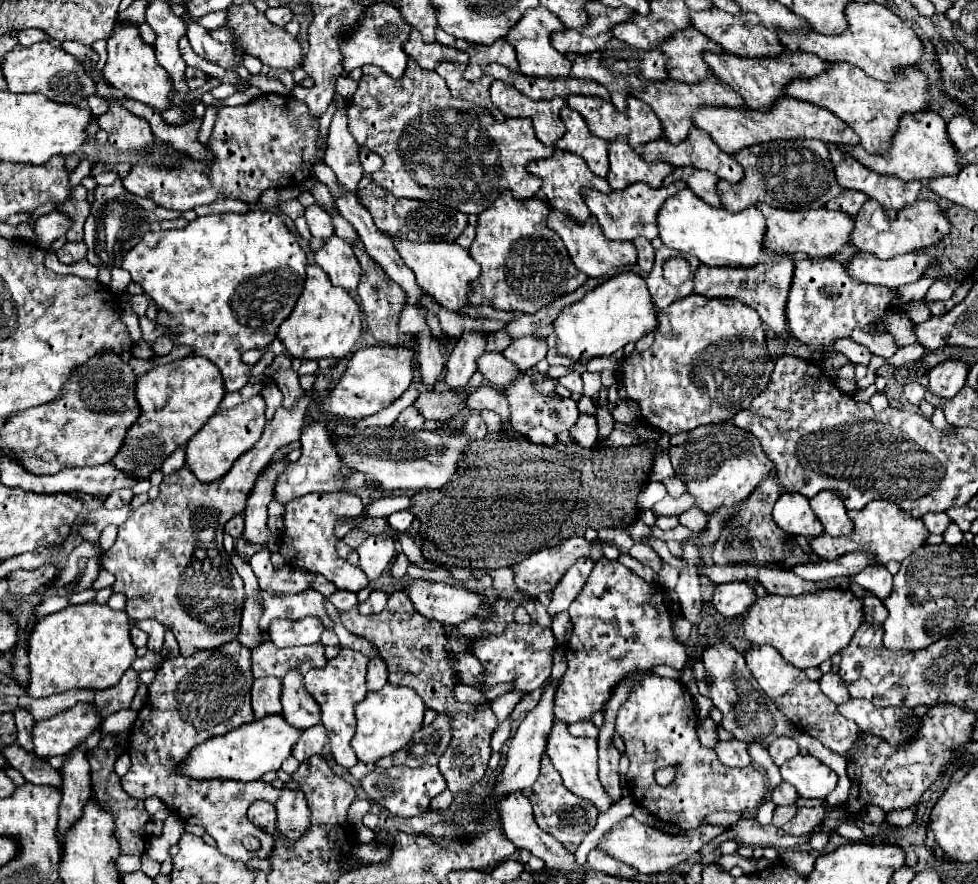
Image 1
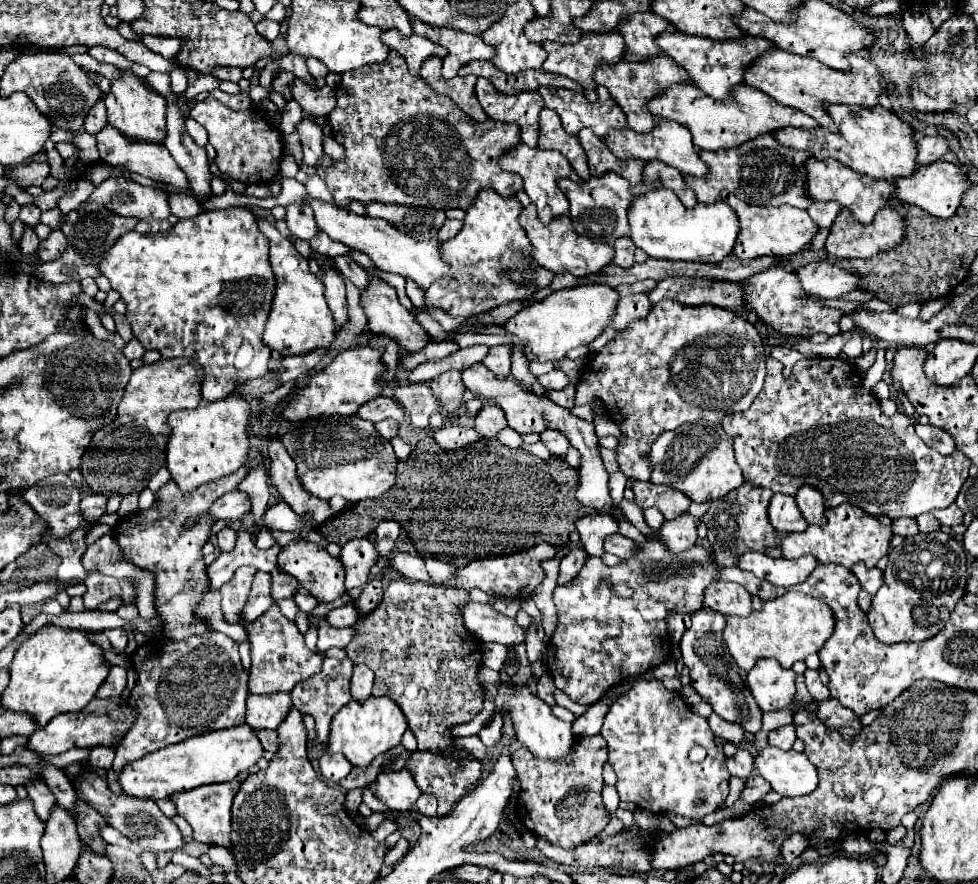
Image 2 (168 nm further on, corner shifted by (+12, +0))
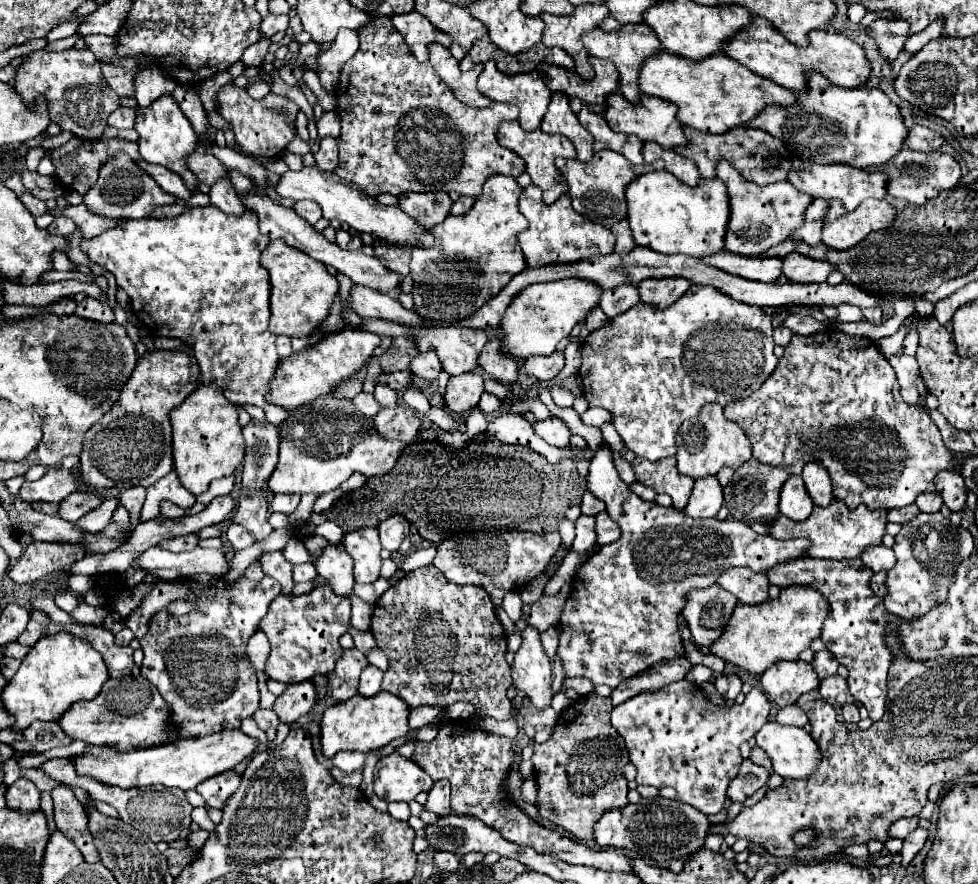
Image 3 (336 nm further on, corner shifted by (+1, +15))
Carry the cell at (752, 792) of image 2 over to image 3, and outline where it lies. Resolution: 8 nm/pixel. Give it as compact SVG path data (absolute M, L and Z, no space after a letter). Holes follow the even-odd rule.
M744 760L738 776L728 786L728 798L732 802L744 802L758 788L762 788L766 784L768 776L770 776L770 772L766 768L762 768L758 764L752 764L750 760Z

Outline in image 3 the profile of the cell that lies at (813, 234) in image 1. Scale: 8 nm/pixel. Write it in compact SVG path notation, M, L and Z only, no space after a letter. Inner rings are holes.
M726 160L718 162L716 178L720 178L730 192L730 224L726 226L724 248L734 254L758 256L768 248L784 242L792 230L802 226L804 210L812 202L810 196L798 192L790 182L774 182L768 186L748 182Z

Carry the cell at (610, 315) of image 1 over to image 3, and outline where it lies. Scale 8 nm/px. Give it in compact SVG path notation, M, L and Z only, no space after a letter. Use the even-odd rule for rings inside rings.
M568 278L558 282L530 284L508 304L502 320L502 352L514 358L548 356L556 350L556 344L572 332L572 326L586 318L588 310L598 306L602 290L594 282Z

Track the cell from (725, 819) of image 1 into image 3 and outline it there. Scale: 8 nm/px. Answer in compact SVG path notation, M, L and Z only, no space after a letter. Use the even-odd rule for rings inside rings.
M752 748L752 754L750 754L750 760L754 762L754 764L760 764L760 766L764 766L764 768L770 768L772 770L772 760L766 756L766 752L762 750L762 748Z

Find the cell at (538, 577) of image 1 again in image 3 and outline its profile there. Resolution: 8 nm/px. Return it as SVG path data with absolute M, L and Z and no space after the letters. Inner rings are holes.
M464 530L454 534L452 538L440 540L438 544L438 552L434 556L434 566L454 584L474 584L480 588L486 588L486 592L490 594L490 600L494 604L494 608L502 606L502 598L506 592L510 590L518 590L522 586L526 586L530 582L530 578L540 576L550 558L556 554L556 550L560 548L562 540L558 532L548 532L548 534L534 534L534 532L520 532L520 530L512 530L512 532L496 532L496 530Z

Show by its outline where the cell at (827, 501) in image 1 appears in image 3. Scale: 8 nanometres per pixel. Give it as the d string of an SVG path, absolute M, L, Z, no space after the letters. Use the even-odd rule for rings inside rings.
M808 462L802 470L802 478L806 484L806 490L810 494L810 498L814 500L814 504L818 506L826 506L832 502L832 482L830 482L830 474L826 472L822 462Z

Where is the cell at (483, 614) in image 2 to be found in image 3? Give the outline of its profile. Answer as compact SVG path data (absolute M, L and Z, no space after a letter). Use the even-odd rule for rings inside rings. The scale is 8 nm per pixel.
M562 594L556 596L542 596L538 602L534 602L532 606L526 606L522 610L522 614L526 616L528 624L538 628L540 632L548 630L550 626L558 624L562 608L566 604L566 598Z

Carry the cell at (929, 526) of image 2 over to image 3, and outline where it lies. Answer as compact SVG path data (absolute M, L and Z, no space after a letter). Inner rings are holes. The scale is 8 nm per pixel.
M922 492L922 496L916 500L916 506L920 512L938 512L942 506L942 496L938 496L938 492Z

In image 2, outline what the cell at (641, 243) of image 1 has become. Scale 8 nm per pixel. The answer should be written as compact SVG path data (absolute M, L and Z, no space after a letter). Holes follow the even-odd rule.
M621 237L621 239L617 239L615 241L615 259L613 259L613 263L615 265L619 265L619 267L623 267L623 269L629 269L629 267L633 267L633 253L635 253L635 245L631 243L631 239L629 237Z

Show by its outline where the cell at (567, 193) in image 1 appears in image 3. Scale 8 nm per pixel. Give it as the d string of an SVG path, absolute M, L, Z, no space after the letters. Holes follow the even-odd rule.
M502 122L500 128L498 128L498 132L496 132L496 138L498 138L500 146L506 146L506 148L514 150L524 160L526 174L532 178L532 182L536 186L540 186L540 190L542 190L542 202L544 204L552 204L554 200L558 200L562 194L568 192L568 184L564 182L562 174L554 166L554 160L558 156L562 156L562 158L574 158L574 154L576 154L574 146L570 144L570 140L566 136L546 134L542 130L526 132L526 130L520 128L518 122Z

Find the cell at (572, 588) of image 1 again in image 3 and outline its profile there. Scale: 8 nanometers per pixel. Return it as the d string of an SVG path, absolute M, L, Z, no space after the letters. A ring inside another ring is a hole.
M580 516L576 520L576 540L572 544L572 550L576 552L588 552L596 544L596 530L594 530L594 518L592 516Z

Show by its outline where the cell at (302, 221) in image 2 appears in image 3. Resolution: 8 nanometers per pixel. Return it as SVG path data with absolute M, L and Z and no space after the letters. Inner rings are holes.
M302 200L302 202L296 202L294 204L294 212L298 216L302 216L304 220L308 220L310 224L316 224L320 218L322 218L322 210L318 208L318 204L310 202L310 200Z

